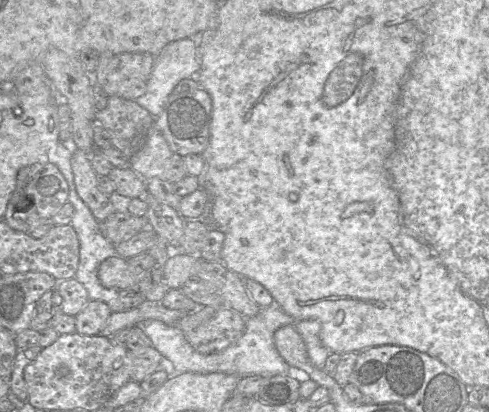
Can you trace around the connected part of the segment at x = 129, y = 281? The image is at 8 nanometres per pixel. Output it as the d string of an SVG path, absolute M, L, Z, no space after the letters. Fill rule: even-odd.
M112 256L104 260L98 268L100 283L110 289L123 290L136 287L136 275L128 260L120 256Z

